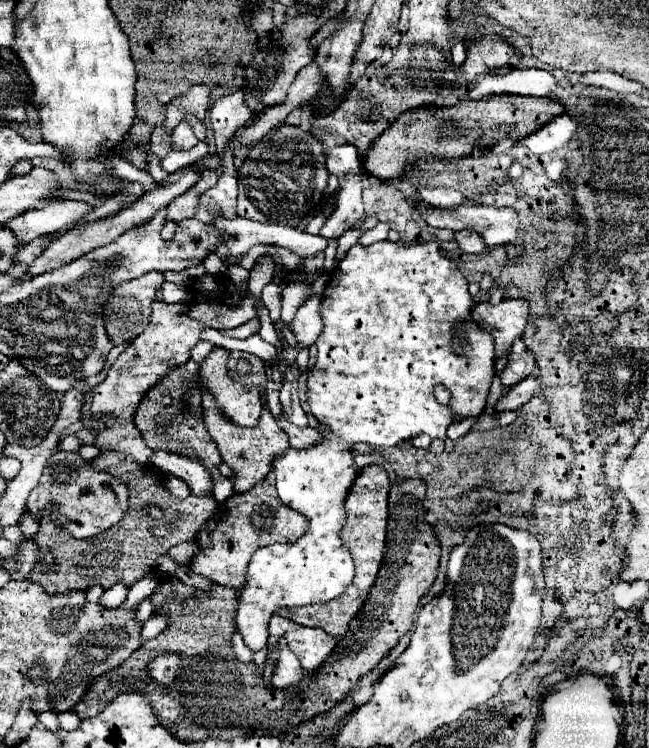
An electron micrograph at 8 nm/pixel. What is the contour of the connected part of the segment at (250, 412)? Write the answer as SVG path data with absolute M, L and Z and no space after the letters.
M214 346L210 350L210 354L204 358L204 362L200 364L200 370L198 370L198 376L196 376L196 382L194 386L200 388L200 390L208 390L214 398L216 398L216 408L226 416L230 418L236 426L242 426L242 428L254 428L258 424L258 418L262 414L262 390L258 386L242 386L240 382L236 382L230 374L228 374L228 356L230 352L226 348L218 348Z

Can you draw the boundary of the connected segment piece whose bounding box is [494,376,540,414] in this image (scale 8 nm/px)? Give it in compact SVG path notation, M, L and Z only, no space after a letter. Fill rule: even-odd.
M534 376L518 382L516 386L510 388L510 392L508 392L506 396L502 396L502 398L498 400L498 404L494 406L496 414L506 412L506 410L518 410L520 406L524 406L524 404L532 398L532 394L538 390L538 386L540 386L540 382L538 382L538 378L534 378Z

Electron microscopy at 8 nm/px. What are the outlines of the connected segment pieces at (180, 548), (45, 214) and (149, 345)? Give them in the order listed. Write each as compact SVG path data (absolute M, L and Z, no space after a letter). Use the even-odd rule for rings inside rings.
M183 542L170 548L170 558L180 564L188 564L196 552L198 552L196 542Z
M52 200L40 210L24 212L22 216L16 216L2 224L4 228L10 228L18 240L18 246L30 244L34 238L40 238L44 234L56 232L60 228L66 228L80 220L86 212L92 208L84 202L70 202L70 200Z
M262 256L254 270L250 272L250 294L246 294L240 302L238 308L228 308L222 302L184 302L184 304L164 304L164 302L154 302L152 304L152 318L146 330L134 340L134 344L128 344L128 348L116 358L112 368L108 370L106 380L94 388L92 396L92 414L94 420L100 420L100 414L106 416L116 416L116 422L108 426L106 430L98 432L96 446L102 450L116 450L116 452L126 452L130 454L136 462L148 464L152 458L152 450L146 446L142 434L134 426L134 414L140 404L140 400L146 396L150 388L154 388L166 374L168 370L186 364L190 360L190 350L196 346L200 340L202 328L210 326L216 330L226 330L226 328L236 328L242 326L244 322L258 318L258 306L260 306L260 294L262 288L272 280L274 274L274 262L270 256Z

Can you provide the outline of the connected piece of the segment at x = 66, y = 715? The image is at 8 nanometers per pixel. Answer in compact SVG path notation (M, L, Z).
M60 712L58 714L58 721L60 727L66 731L76 729L78 724L80 724L80 718L74 712Z

